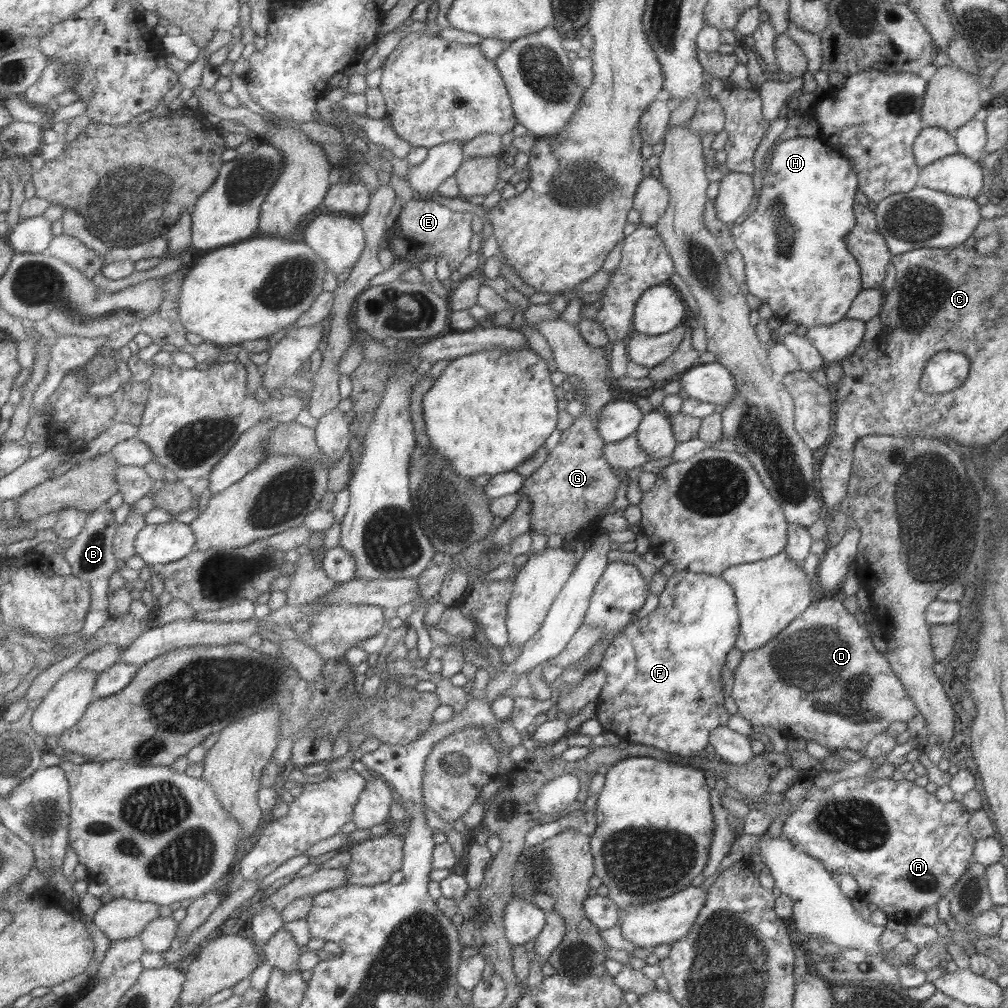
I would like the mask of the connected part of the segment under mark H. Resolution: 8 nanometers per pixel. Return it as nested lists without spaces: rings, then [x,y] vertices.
[[[797,136],[796,138],[784,140],[784,142],[780,142],[780,144],[775,147],[772,157],[770,171],[764,176],[761,183],[763,187],[760,189],[760,196],[758,196],[759,202],[757,210],[754,210],[754,213],[748,216],[742,224],[733,224],[731,226],[735,245],[741,252],[745,262],[745,284],[748,285],[749,293],[752,294],[752,296],[756,296],[756,298],[761,300],[764,304],[768,304],[773,310],[773,314],[779,319],[788,319],[792,322],[798,322],[808,329],[812,328],[812,326],[822,326],[840,322],[842,318],[847,318],[846,314],[854,298],[863,290],[860,265],[856,258],[854,258],[854,255],[850,253],[848,247],[846,247],[846,241],[844,241],[846,234],[857,224],[856,214],[853,210],[853,206],[856,204],[856,191],[859,190],[857,175],[850,167],[850,160],[841,152],[826,145],[820,137]]]

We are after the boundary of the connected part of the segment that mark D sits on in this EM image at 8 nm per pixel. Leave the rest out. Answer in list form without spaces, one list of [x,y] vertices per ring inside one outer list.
[[[826,596],[817,602],[812,602],[803,614],[794,619],[785,630],[782,630],[774,638],[771,638],[765,646],[744,653],[742,661],[738,664],[736,670],[734,670],[734,679],[734,688],[731,696],[736,700],[736,705],[738,705],[737,714],[746,718],[752,728],[753,726],[773,726],[774,729],[780,731],[782,734],[796,734],[796,736],[802,737],[806,741],[814,740],[828,749],[864,749],[876,735],[882,733],[882,731],[886,731],[892,723],[896,721],[908,722],[919,712],[914,702],[908,697],[905,687],[891,670],[885,654],[881,654],[874,648],[867,628],[860,626],[860,622],[856,619],[855,614],[849,614],[842,602],[834,596]]]

